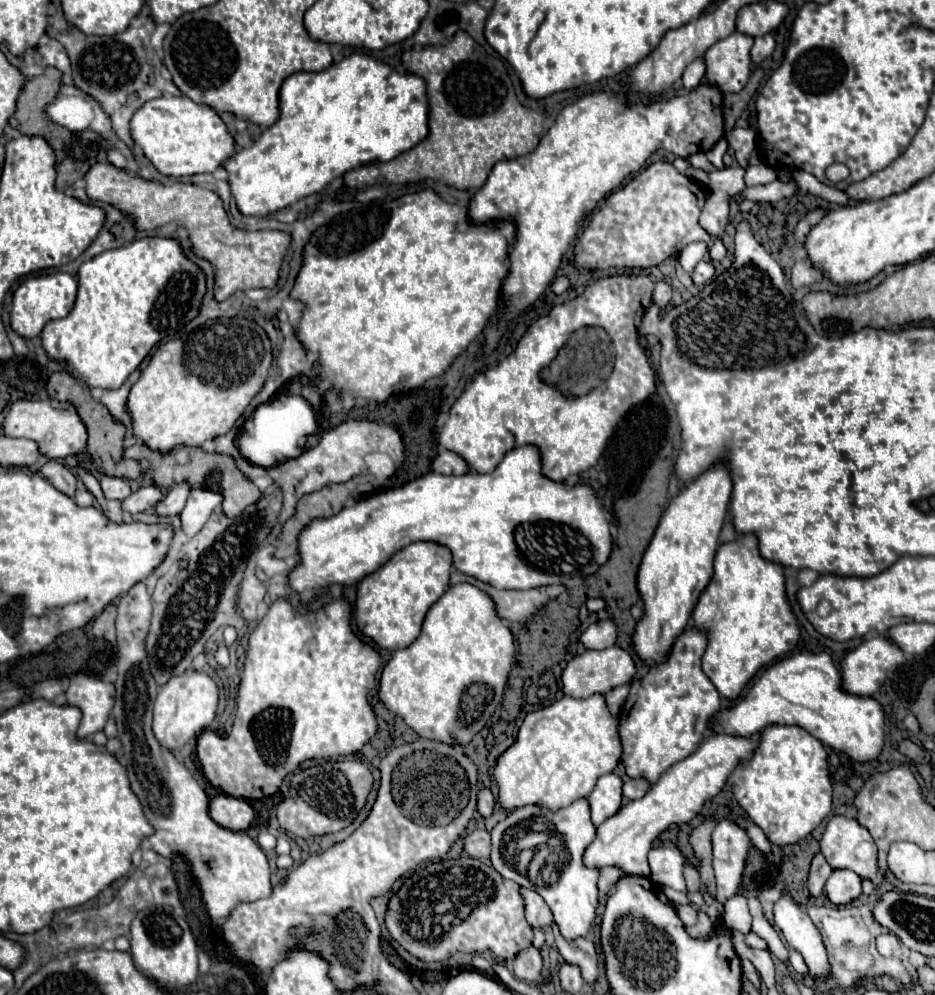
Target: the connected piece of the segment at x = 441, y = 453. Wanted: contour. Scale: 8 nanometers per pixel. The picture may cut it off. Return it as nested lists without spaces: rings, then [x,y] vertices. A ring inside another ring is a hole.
[[[438,448],[438,456],[432,462],[432,470],[440,472],[440,474],[464,474],[470,470],[470,466],[456,452],[446,450],[446,448]]]

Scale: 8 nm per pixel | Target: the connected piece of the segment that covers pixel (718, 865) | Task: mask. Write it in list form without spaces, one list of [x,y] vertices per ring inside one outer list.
[[[724,818],[712,832],[714,846],[714,874],[718,888],[718,902],[726,902],[738,892],[738,882],[742,878],[744,862],[750,850],[750,838],[744,828],[734,820]]]

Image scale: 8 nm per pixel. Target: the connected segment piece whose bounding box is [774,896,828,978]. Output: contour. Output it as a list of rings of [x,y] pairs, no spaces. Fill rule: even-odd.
[[[784,896],[776,902],[774,922],[784,934],[786,942],[804,956],[810,968],[810,976],[826,978],[828,976],[828,954],[820,940],[820,932],[816,932],[816,926],[812,924],[812,920],[808,920],[808,916],[800,912],[800,908],[796,906],[794,900],[790,900],[790,896]]]

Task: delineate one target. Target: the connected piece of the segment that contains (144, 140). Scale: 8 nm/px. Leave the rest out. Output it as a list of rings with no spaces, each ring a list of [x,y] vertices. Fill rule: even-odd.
[[[162,96],[146,102],[130,122],[132,138],[144,156],[166,176],[192,176],[214,172],[232,154],[236,154],[234,138],[218,112],[206,104],[196,104],[186,96]]]

